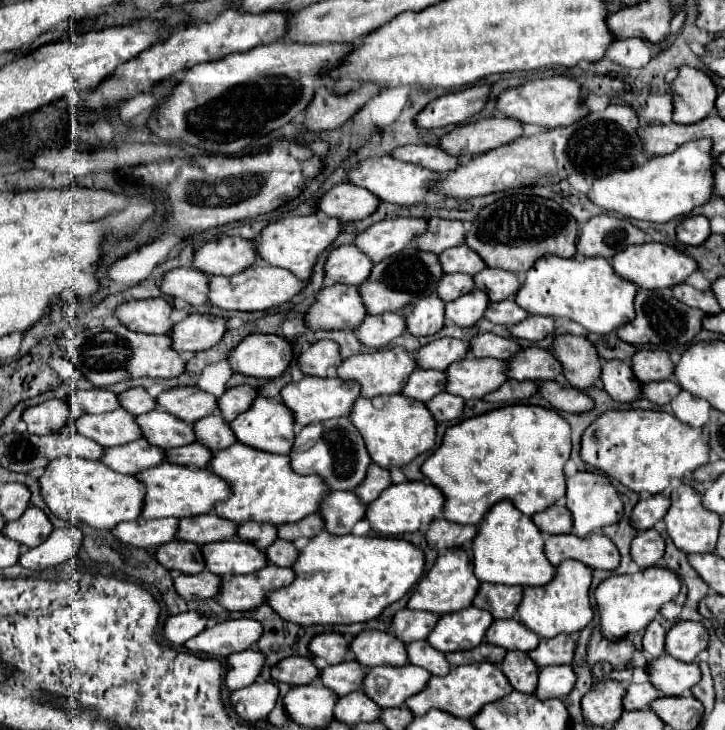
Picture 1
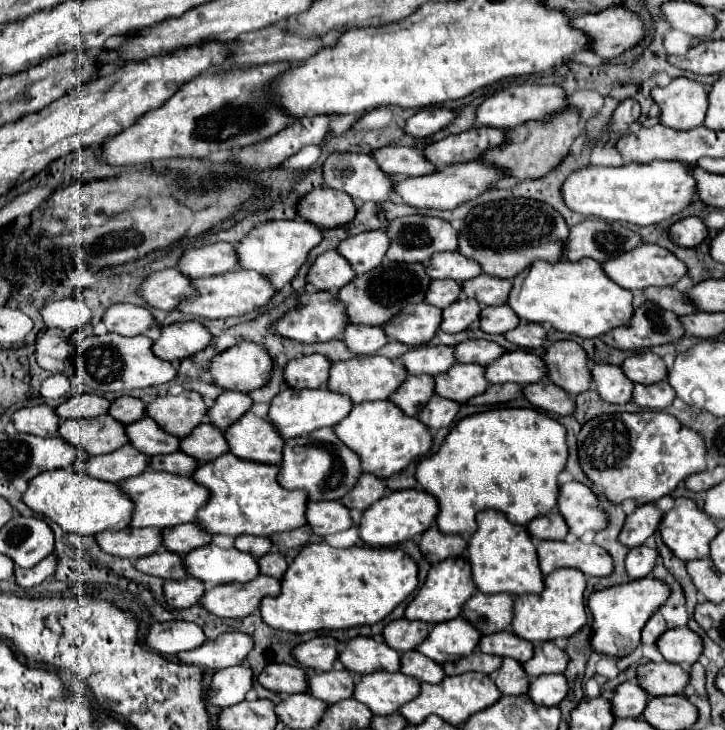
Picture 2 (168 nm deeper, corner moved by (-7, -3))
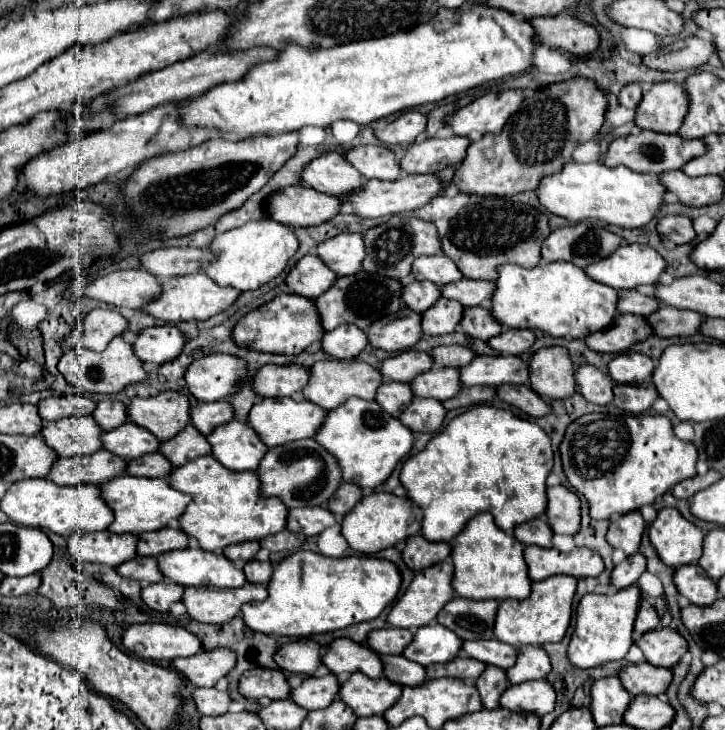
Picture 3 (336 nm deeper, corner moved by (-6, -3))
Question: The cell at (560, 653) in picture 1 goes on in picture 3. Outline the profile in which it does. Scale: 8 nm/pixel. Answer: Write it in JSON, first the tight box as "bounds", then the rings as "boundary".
{"bounds":[507,647,551,683],"boundary":[[[519,647],[517,663],[507,669],[511,683],[523,683],[531,679],[545,679],[551,673],[551,659],[543,647]]]}

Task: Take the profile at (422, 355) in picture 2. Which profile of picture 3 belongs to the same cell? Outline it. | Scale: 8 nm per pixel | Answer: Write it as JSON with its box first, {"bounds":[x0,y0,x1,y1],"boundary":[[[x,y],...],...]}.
{"bounds":[379,351,435,383],"boundary":[[[403,351],[395,357],[385,359],[379,369],[383,371],[383,377],[387,381],[399,381],[399,383],[409,383],[417,375],[429,371],[435,365],[433,357],[425,351]]]}

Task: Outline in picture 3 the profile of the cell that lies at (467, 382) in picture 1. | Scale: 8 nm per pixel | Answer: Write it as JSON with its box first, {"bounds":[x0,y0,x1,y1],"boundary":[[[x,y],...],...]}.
{"bounds":[411,367,463,401],"boundary":[[[433,367],[433,371],[417,375],[411,387],[415,397],[433,397],[437,401],[447,401],[463,389],[461,373],[455,367]]]}

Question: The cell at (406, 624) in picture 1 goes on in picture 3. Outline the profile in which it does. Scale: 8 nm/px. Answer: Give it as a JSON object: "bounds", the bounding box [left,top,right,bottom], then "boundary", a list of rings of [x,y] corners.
{"bounds":[367,627,413,655],"boundary":[[[397,627],[379,629],[367,637],[367,645],[379,655],[401,655],[411,641],[413,633],[409,629],[397,629]]]}

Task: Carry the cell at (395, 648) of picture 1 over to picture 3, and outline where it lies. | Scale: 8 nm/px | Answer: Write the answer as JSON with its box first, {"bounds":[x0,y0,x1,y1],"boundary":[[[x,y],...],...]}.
{"bounds":[323,639,383,677],"boundary":[[[335,639],[323,655],[323,663],[337,677],[347,677],[355,671],[361,671],[367,677],[383,675],[381,657],[371,647],[355,643],[351,639]]]}

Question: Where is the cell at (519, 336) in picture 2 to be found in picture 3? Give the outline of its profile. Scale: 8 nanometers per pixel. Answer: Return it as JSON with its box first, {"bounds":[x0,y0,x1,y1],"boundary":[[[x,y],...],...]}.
{"bounds":[489,329,535,355],"boundary":[[[505,329],[501,335],[489,339],[489,345],[505,355],[521,355],[523,351],[529,351],[535,343],[535,331],[525,329]]]}

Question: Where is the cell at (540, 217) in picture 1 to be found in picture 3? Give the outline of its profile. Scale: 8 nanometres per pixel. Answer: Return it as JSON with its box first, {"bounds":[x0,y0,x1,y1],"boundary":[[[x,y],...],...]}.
{"bounds":[441,197,551,279],"boundary":[[[485,197],[479,203],[463,207],[451,219],[451,231],[441,239],[443,253],[449,255],[461,273],[469,279],[497,279],[497,267],[515,263],[521,267],[537,267],[541,259],[541,241],[551,233],[549,217],[521,201],[503,197]]]}

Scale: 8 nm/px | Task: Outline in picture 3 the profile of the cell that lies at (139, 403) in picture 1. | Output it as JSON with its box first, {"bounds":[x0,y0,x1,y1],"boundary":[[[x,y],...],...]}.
{"bounds":[93,401,129,431],"boundary":[[[101,401],[93,413],[93,417],[97,419],[97,423],[105,429],[111,431],[119,425],[123,425],[129,415],[127,415],[127,407],[121,401]]]}

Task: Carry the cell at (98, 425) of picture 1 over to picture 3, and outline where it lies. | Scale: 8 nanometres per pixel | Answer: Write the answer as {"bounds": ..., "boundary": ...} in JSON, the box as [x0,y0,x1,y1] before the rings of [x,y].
{"bounds":[43,415,105,457],"boundary":[[[91,415],[83,417],[65,417],[53,423],[45,423],[43,439],[45,443],[57,451],[59,457],[73,455],[91,455],[103,447],[101,435],[105,431]]]}

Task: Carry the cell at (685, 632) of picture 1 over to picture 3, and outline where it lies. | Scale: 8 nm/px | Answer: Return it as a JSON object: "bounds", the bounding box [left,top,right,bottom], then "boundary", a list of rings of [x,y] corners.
{"bounds":[637,627,689,667],"boundary":[[[657,627],[649,633],[645,633],[637,645],[641,647],[645,659],[651,665],[659,667],[675,667],[681,657],[689,651],[689,645],[683,635],[679,635],[675,629],[669,627]]]}

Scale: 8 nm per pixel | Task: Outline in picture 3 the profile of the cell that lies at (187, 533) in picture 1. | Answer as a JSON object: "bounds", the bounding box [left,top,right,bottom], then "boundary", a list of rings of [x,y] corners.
{"bounds":[137,527,189,557],"boundary":[[[165,527],[161,531],[141,533],[139,535],[139,543],[137,543],[137,555],[157,557],[157,555],[167,553],[167,551],[185,549],[187,543],[189,543],[189,537],[181,529]]]}

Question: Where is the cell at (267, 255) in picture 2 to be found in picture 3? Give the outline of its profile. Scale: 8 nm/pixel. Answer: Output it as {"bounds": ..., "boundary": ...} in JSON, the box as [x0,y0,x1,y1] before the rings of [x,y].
{"bounds":[203,217,299,291],"boundary":[[[265,217],[217,235],[209,245],[209,249],[217,253],[217,263],[205,265],[203,273],[207,273],[211,279],[215,279],[221,285],[231,285],[231,287],[239,287],[241,291],[249,291],[249,289],[259,289],[261,285],[281,275],[289,259],[297,253],[299,241],[293,227]]]}

